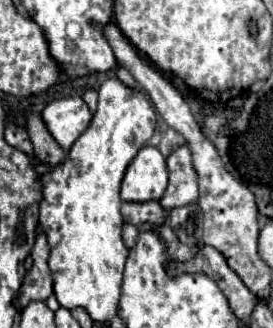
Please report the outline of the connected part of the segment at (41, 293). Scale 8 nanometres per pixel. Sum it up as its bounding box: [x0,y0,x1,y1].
[17,232,53,308]

